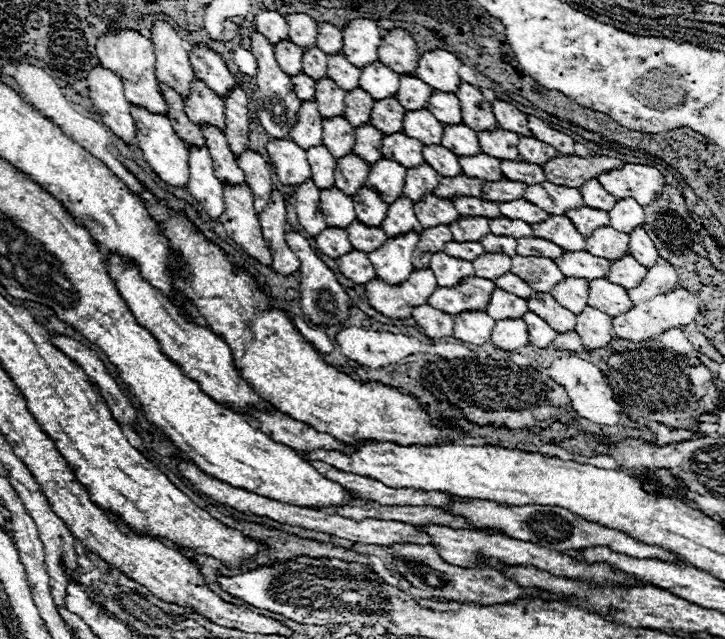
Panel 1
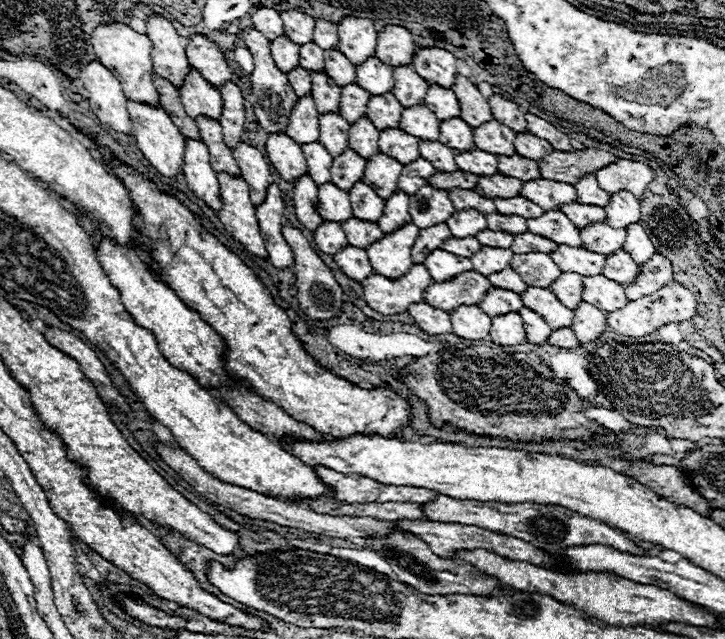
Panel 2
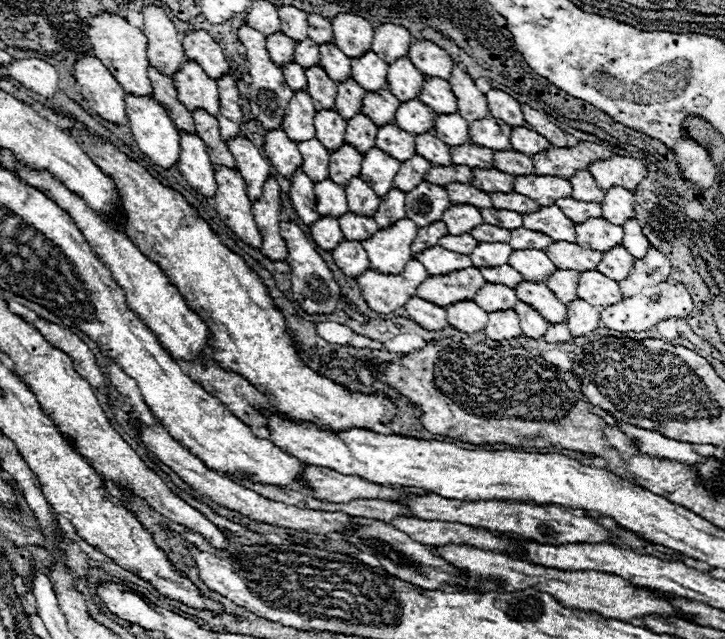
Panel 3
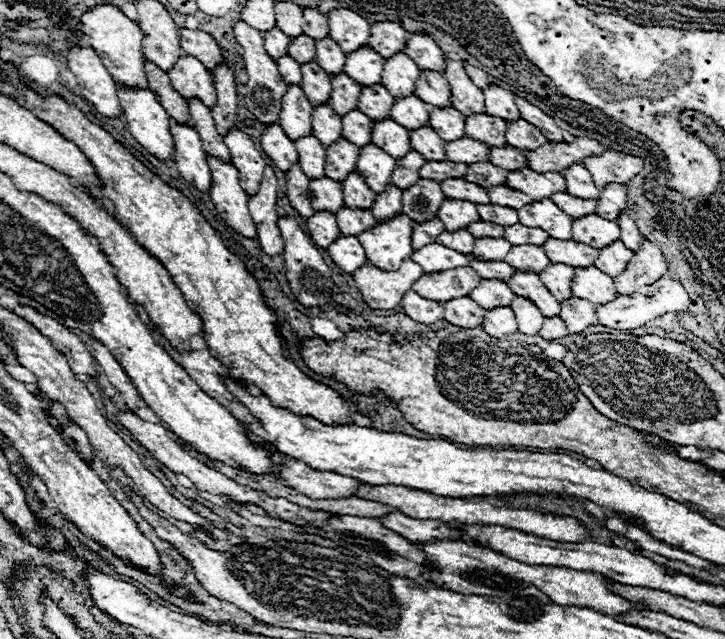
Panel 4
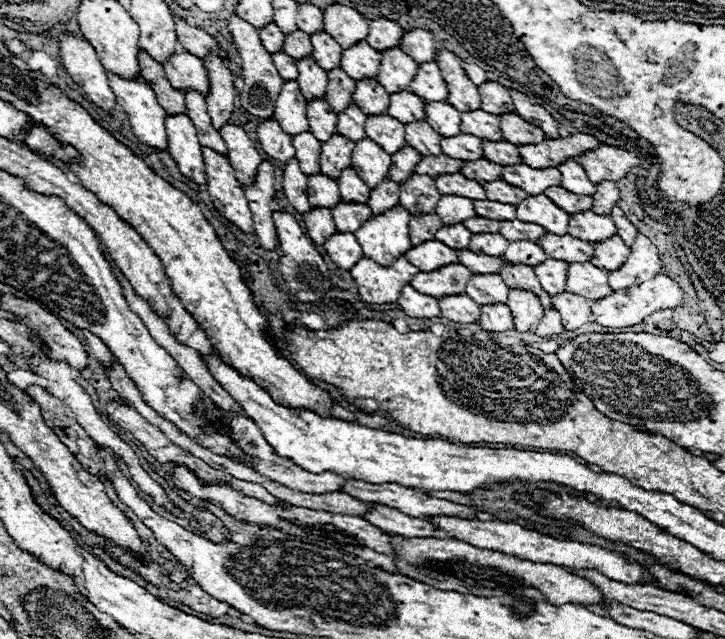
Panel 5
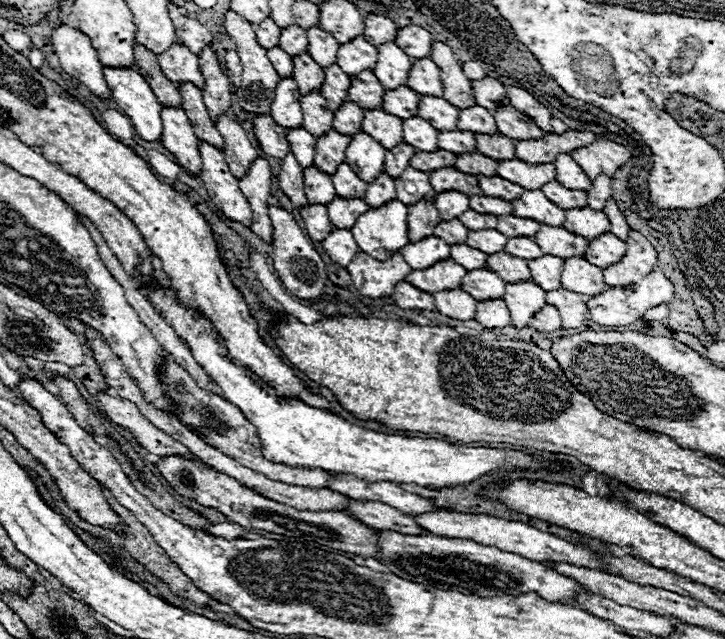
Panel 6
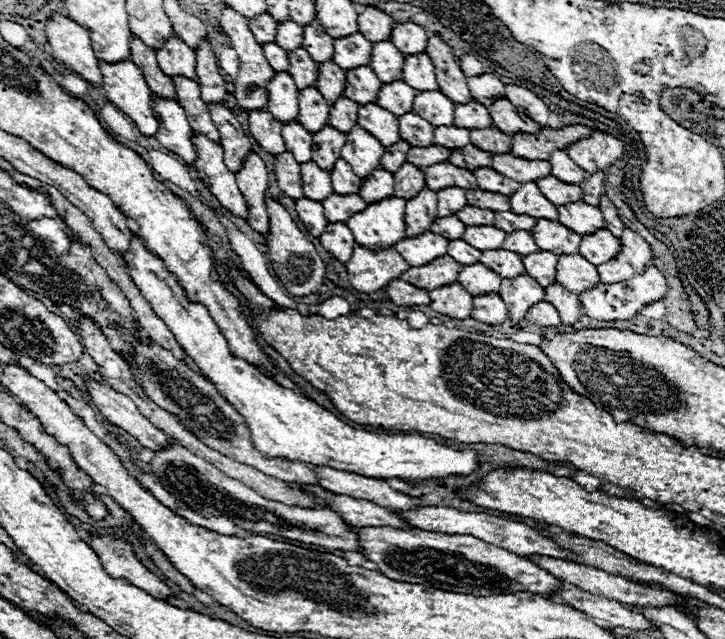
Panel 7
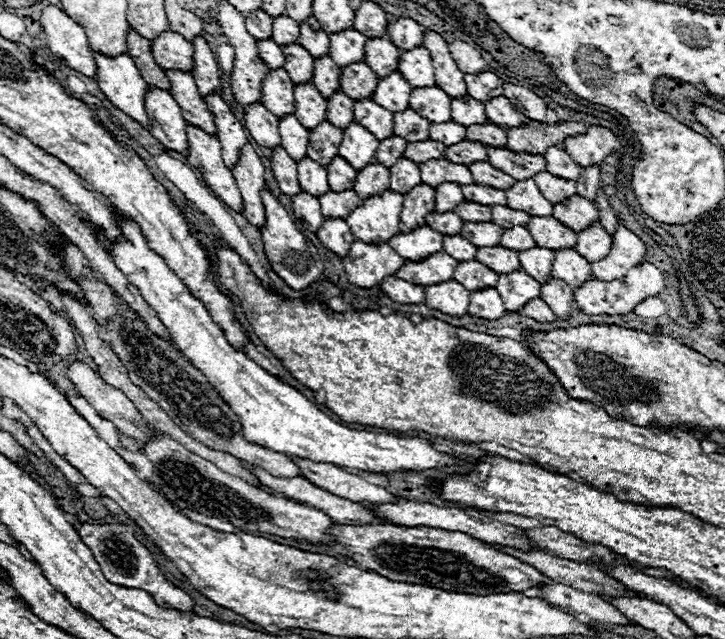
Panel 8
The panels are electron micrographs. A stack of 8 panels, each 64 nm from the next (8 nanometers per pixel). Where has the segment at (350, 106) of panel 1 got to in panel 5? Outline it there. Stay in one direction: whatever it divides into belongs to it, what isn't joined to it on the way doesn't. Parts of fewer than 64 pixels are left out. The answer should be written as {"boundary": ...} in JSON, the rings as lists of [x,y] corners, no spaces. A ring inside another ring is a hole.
{"boundary":[[[340,68],[328,72],[328,86],[326,86],[326,100],[334,112],[342,112],[348,104],[352,104],[352,92],[356,82],[346,76]]]}

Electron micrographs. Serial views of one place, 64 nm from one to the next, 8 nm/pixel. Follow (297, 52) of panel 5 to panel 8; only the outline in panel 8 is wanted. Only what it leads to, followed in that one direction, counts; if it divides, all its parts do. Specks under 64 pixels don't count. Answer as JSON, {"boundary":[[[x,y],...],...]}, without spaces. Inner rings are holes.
{"boundary":[[[276,16],[274,24],[272,24],[272,40],[276,40],[276,44],[284,46],[284,44],[294,44],[300,36],[300,28],[298,22],[294,22],[288,16]]]}

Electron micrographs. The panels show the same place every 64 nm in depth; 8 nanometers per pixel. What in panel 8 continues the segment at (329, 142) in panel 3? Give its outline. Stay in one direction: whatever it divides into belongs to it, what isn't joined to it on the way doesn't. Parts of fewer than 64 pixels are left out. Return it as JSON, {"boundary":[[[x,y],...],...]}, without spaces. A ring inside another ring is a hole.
{"boundary":[[[312,82],[306,84],[296,84],[294,88],[294,108],[296,108],[296,118],[300,124],[304,124],[308,130],[316,128],[320,120],[326,118],[326,100],[318,92],[318,88]]]}

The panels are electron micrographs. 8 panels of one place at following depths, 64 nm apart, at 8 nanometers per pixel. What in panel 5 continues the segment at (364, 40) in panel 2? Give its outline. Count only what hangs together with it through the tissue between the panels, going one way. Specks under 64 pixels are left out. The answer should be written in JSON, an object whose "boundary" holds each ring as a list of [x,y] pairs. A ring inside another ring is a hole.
{"boundary":[[[330,4],[324,10],[324,30],[342,48],[350,48],[352,44],[368,36],[368,24],[364,16],[352,6],[344,6],[344,4]]]}

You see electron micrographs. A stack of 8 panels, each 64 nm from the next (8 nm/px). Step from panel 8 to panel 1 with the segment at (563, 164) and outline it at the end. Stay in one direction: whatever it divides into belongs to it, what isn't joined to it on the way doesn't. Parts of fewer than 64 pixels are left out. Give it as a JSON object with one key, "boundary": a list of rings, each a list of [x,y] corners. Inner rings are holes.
{"boundary":[[[594,178],[594,180],[588,180],[586,184],[582,184],[580,188],[580,194],[584,198],[584,204],[590,206],[590,208],[602,208],[606,212],[610,212],[610,208],[614,206],[614,196],[608,194],[600,182]]]}

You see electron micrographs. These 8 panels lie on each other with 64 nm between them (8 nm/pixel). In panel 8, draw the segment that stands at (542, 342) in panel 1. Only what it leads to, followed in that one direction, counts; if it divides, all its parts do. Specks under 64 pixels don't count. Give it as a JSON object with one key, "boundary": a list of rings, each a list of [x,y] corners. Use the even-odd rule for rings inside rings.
{"boundary":[[[516,270],[510,274],[500,274],[496,290],[500,292],[506,310],[520,310],[528,300],[540,296],[540,284],[532,280],[526,272]]]}

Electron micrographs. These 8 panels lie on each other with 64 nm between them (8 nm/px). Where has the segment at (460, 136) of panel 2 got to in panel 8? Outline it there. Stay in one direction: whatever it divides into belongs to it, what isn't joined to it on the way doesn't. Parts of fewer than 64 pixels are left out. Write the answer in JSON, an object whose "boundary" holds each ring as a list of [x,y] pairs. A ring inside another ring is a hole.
{"boundary":[[[424,86],[424,88],[412,88],[408,106],[420,116],[428,118],[430,122],[448,122],[450,116],[450,98],[446,92],[440,92],[436,86]]]}

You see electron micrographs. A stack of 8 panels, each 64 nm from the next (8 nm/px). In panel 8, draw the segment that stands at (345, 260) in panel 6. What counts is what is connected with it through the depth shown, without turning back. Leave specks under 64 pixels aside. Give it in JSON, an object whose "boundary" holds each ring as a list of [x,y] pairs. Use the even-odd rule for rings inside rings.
{"boundary":[[[324,218],[324,224],[316,232],[316,236],[328,250],[338,254],[340,258],[344,258],[344,254],[348,254],[348,248],[354,242],[352,232],[342,218]]]}

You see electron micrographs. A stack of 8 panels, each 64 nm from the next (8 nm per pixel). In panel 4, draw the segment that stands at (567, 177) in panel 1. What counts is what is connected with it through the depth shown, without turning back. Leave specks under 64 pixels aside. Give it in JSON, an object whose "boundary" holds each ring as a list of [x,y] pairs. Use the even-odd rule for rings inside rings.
{"boundary":[[[578,136],[576,142],[572,142],[572,144],[546,142],[544,146],[536,148],[536,150],[524,152],[524,156],[528,160],[528,166],[534,172],[562,172],[570,164],[576,164],[576,162],[580,164],[584,158],[588,158],[592,154],[600,154],[600,152],[604,152],[604,146],[598,140]]]}

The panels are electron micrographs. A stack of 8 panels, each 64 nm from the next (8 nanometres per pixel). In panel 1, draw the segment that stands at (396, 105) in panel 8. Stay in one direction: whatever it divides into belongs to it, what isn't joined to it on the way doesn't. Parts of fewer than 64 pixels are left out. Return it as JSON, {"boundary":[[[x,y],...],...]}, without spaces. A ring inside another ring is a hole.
{"boundary":[[[426,108],[406,110],[402,124],[404,124],[404,134],[406,136],[416,138],[422,144],[440,144],[444,126]]]}

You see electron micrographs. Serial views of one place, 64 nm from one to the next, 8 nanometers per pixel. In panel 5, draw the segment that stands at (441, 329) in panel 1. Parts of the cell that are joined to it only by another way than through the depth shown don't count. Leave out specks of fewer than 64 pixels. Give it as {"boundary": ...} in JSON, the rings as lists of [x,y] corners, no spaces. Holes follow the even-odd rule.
{"boundary":[[[410,284],[402,288],[400,298],[398,298],[398,306],[408,314],[408,316],[418,316],[418,318],[432,318],[432,316],[440,316],[440,308],[438,308],[438,300],[426,294],[416,292]]]}

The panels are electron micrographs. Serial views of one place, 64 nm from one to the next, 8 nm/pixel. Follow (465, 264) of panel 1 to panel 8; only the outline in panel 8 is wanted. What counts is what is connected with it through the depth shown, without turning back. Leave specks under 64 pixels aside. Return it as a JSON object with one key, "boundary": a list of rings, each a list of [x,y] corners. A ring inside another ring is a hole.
{"boundary":[[[426,224],[414,228],[412,232],[400,232],[388,240],[388,244],[404,256],[404,260],[422,260],[432,252],[442,250],[442,234],[434,232]]]}

